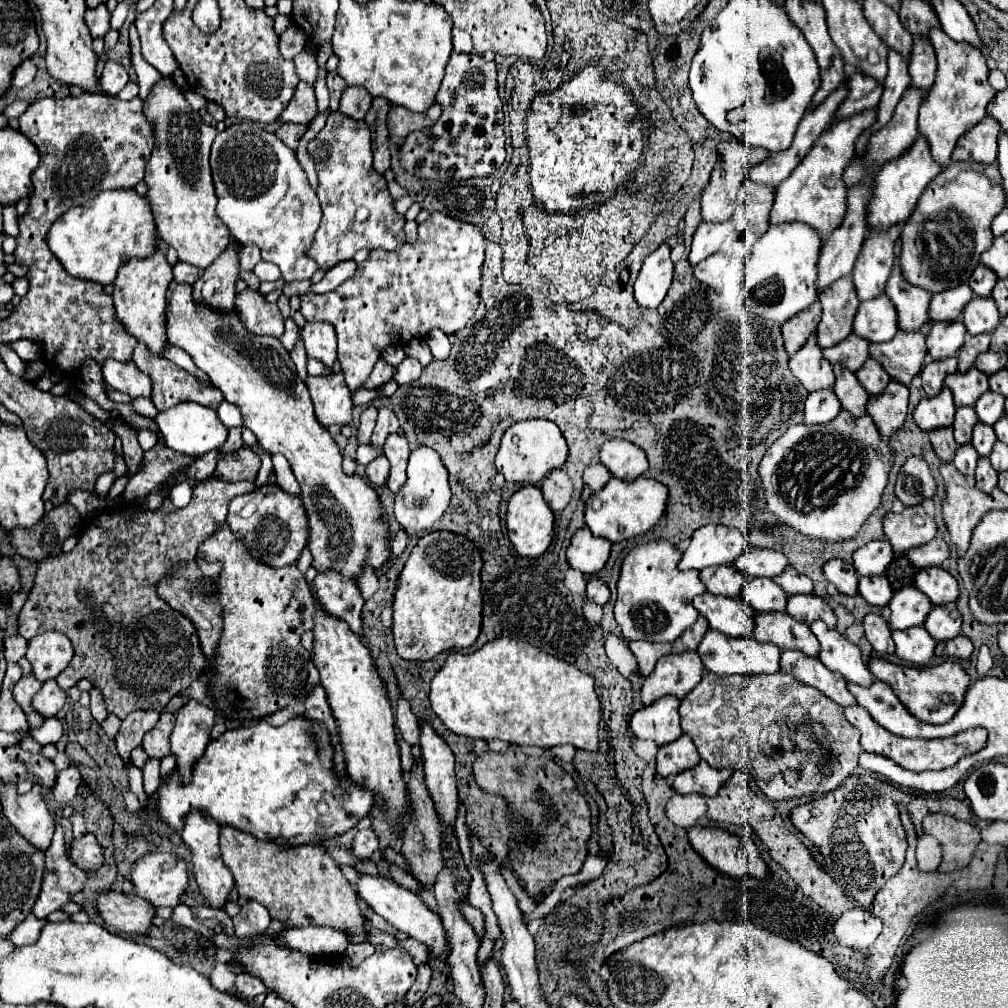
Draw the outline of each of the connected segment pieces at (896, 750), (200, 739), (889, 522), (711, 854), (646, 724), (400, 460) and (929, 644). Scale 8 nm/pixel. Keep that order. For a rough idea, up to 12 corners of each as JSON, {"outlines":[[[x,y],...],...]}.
{"outlines":[[[860,705],[846,719],[860,747],[908,771],[948,769],[986,747],[982,727],[944,739],[888,733]],[[190,699],[176,713],[170,737],[182,783],[202,757],[214,709]],[[922,505],[884,517],[896,555],[928,543],[936,523]],[[690,827],[692,849],[718,873],[766,879],[754,841]],[[662,697],[630,719],[632,733],[658,747],[682,735],[676,697]],[[388,435],[384,455],[390,461],[388,489],[398,493],[406,481],[410,455],[406,437]],[[924,627],[892,631],[896,655],[926,665],[936,641]]]}

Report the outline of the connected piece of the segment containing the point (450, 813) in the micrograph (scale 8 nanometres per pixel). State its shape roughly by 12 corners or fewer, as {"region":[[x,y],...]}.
{"region":[[420,721],[426,787],[446,825],[458,807],[454,753]]}

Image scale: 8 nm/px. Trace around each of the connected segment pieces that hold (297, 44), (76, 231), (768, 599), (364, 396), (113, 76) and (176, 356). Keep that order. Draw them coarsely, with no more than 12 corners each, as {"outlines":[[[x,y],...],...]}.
{"outlines":[[[296,25],[279,36],[284,59],[292,59],[306,45],[306,35]],[[136,189],[100,193],[50,227],[72,277],[108,285],[158,249]],[[750,579],[740,595],[756,613],[786,611],[772,579]],[[362,389],[352,397],[354,405],[370,405],[380,393]],[[120,63],[104,65],[100,87],[118,95],[128,83],[128,73]],[[168,343],[164,357],[188,371],[203,384],[209,377],[196,367],[183,349]]]}

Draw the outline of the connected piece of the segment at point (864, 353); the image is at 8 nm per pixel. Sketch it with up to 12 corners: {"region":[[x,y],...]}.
{"region":[[852,333],[824,349],[832,365],[856,373],[866,363],[868,341]]}

